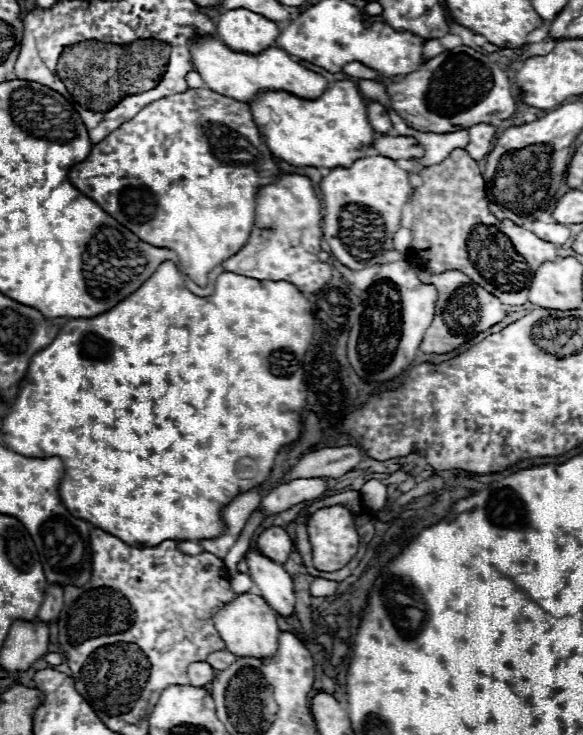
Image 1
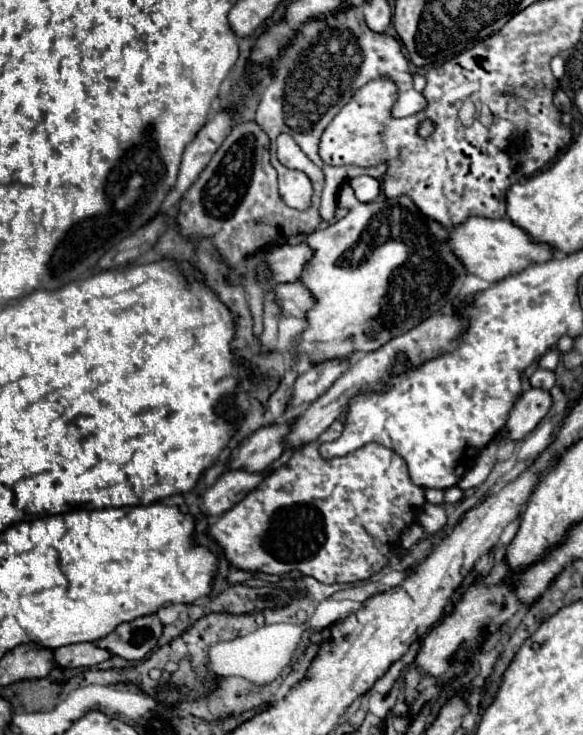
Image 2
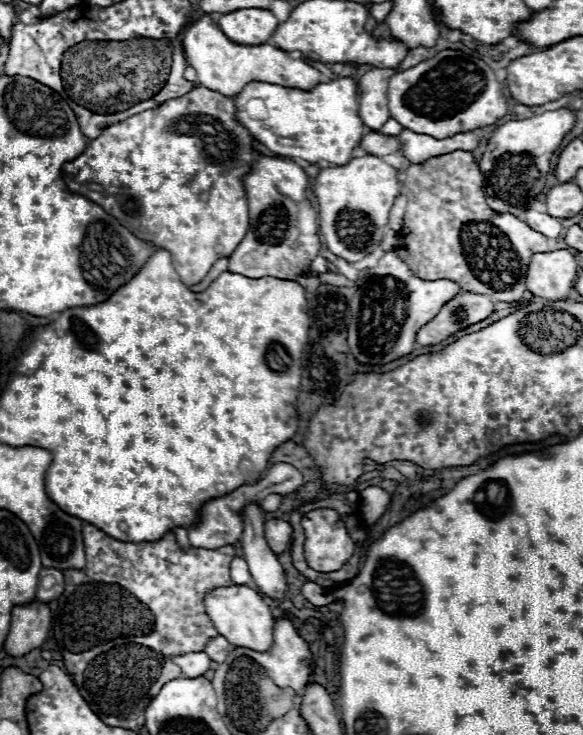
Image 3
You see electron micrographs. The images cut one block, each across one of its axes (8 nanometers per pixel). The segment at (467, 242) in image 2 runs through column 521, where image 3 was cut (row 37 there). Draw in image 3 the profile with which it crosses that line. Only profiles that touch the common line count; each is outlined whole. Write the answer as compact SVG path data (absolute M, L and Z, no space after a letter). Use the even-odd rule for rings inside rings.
M244 8L222 14L218 28L222 28L230 40L238 40L238 44L264 44L274 34L274 28L278 28L278 20L270 10Z

